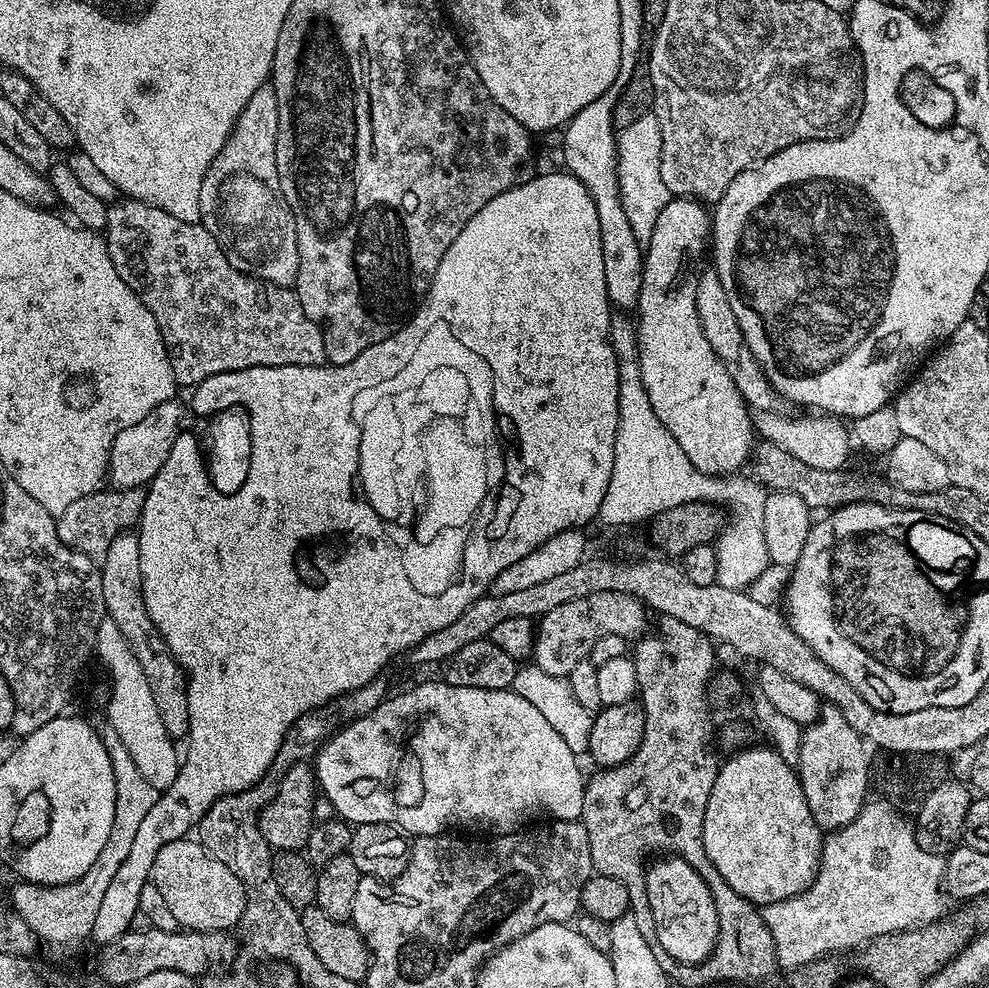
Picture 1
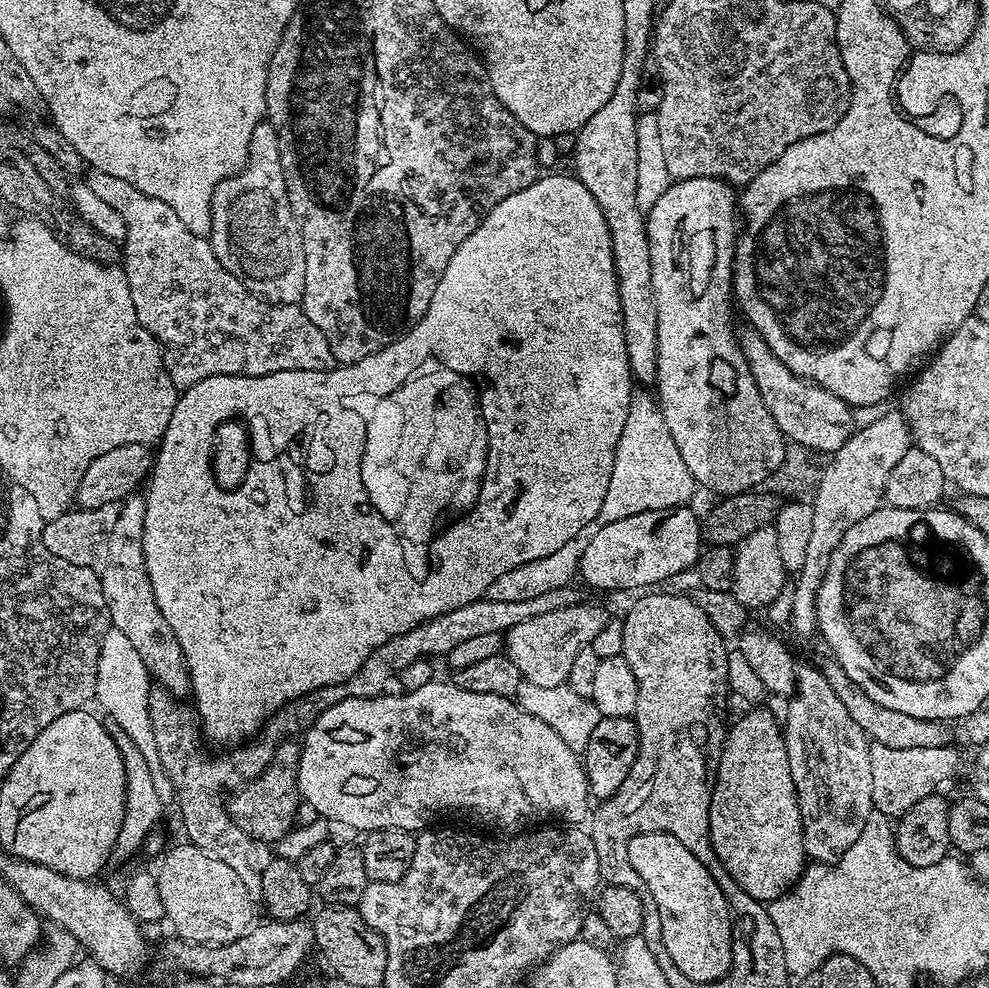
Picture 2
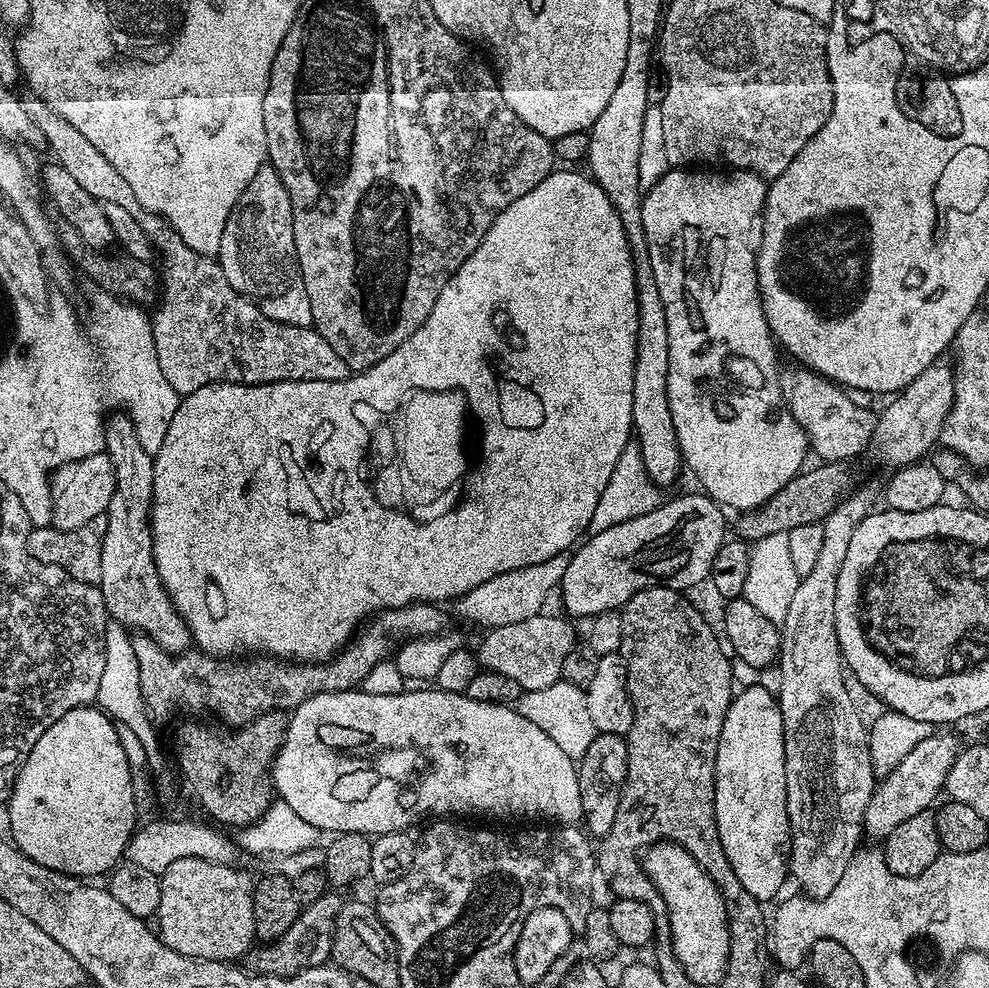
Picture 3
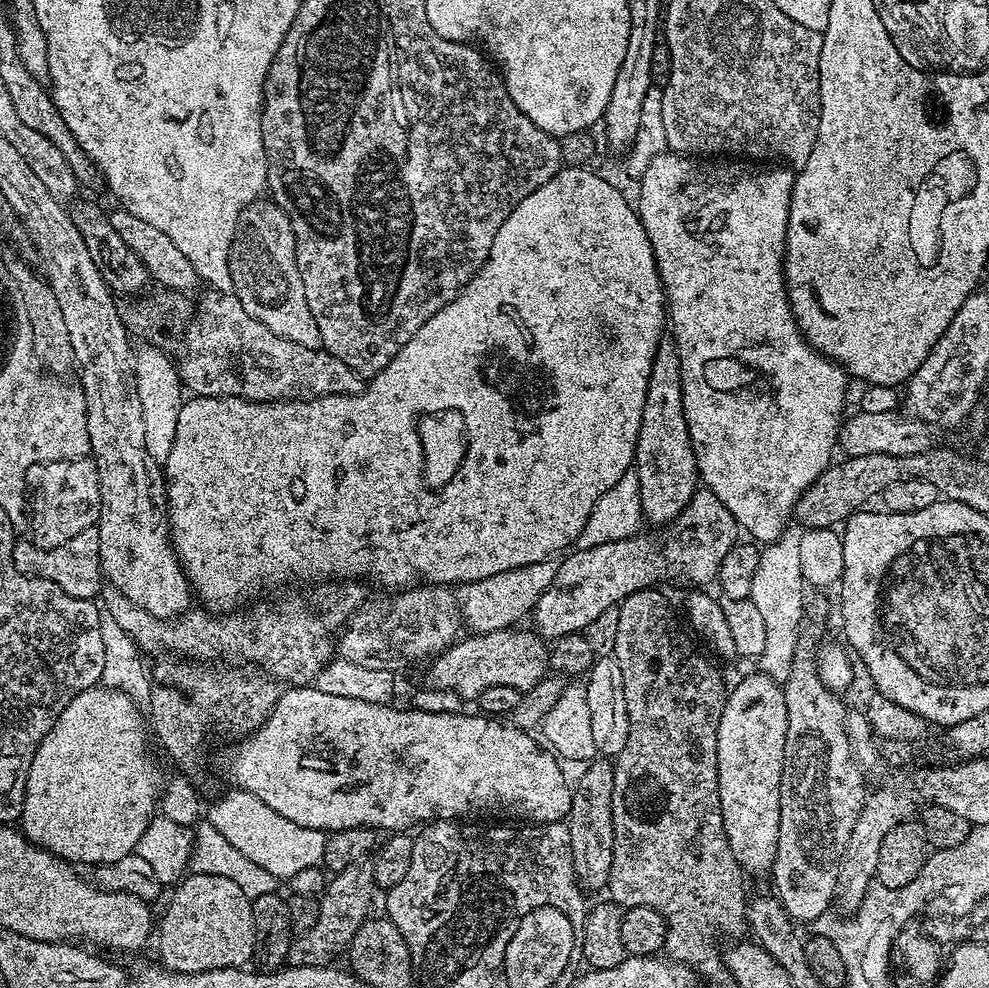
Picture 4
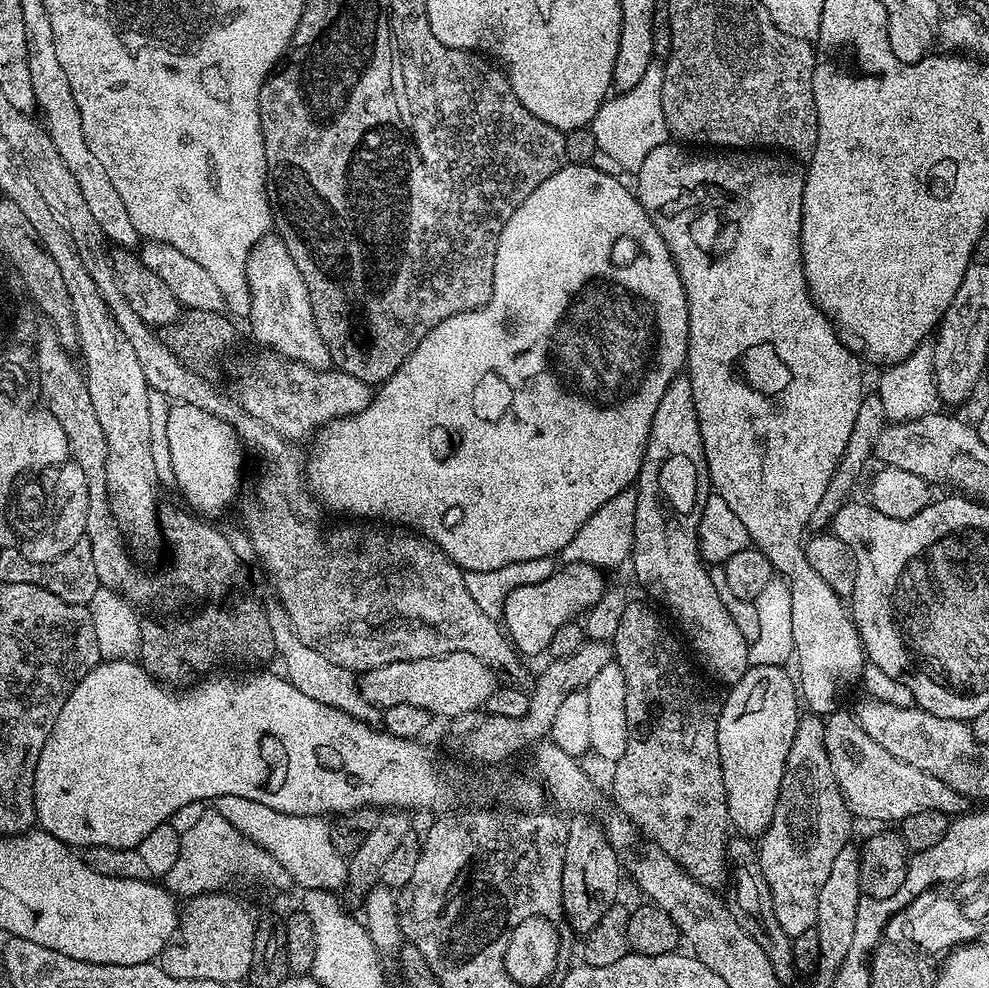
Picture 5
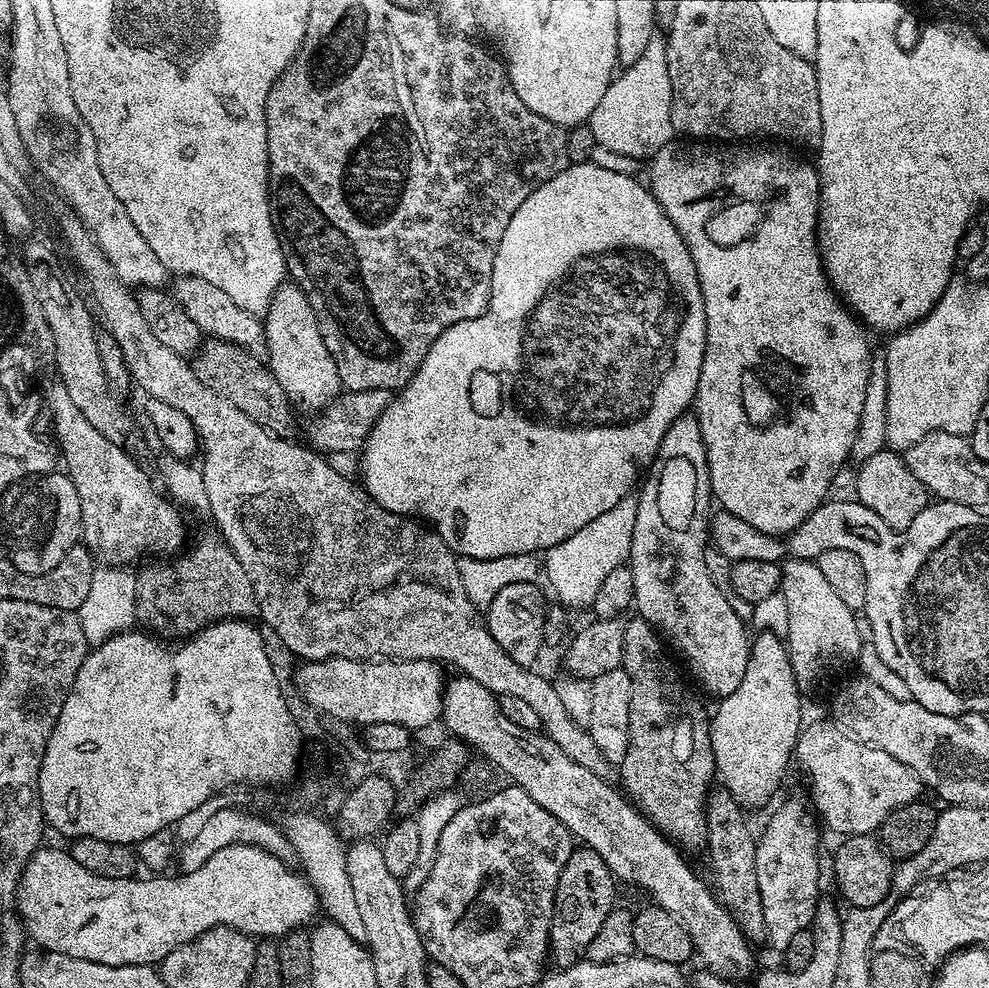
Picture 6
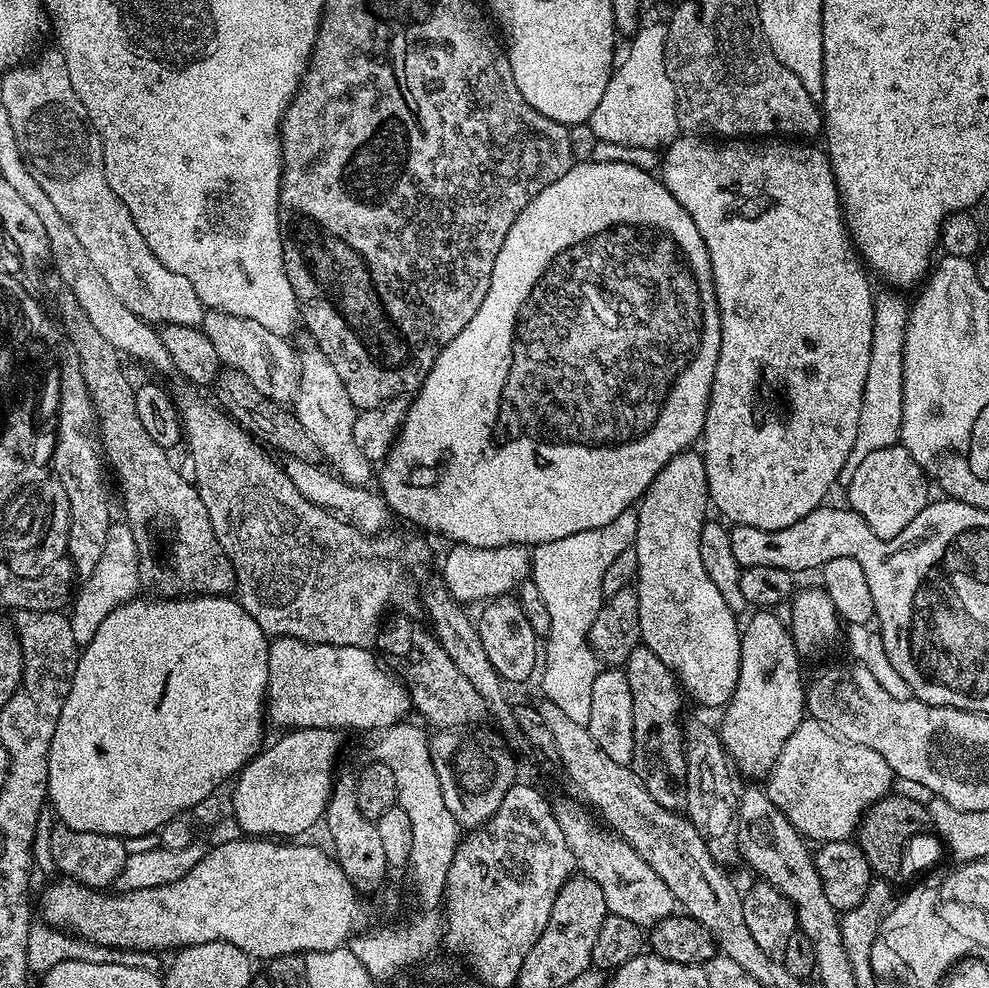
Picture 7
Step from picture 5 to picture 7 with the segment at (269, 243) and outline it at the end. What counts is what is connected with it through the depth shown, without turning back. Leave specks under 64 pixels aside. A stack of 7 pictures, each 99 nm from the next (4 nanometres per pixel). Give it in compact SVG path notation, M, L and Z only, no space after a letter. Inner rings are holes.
M307 334L298 336L294 340L300 358L300 385L294 401L298 422L302 422L306 434L310 434L310 439L318 446L321 457L325 461L329 460L327 463L335 475L347 484L371 485L374 480L373 461L368 460L354 443L354 422L358 410L350 402L350 394L346 394L346 386L342 386L342 378L338 378L330 358L322 354L314 338Z

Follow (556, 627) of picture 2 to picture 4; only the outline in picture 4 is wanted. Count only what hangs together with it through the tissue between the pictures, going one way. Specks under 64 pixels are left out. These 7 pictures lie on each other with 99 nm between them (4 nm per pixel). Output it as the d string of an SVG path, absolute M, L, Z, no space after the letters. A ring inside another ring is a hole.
M519 627L503 628L497 632L468 634L457 639L432 661L431 682L437 689L456 692L461 701L475 701L482 690L490 686L514 686L527 690L549 675L549 645L543 636L532 632L519 632Z

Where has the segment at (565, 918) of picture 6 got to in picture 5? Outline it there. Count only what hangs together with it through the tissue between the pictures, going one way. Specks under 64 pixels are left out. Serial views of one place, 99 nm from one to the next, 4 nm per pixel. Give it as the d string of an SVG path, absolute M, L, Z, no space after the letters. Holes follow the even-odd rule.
M580 814L576 821L568 824L568 837L566 838L566 858L562 870L562 902L564 903L563 915L568 916L568 924L579 934L587 934L598 926L602 914L611 904L617 903L620 892L620 876L622 877L622 865L616 858L616 852L610 846L610 842L604 837L603 827L592 820L587 820L587 815Z

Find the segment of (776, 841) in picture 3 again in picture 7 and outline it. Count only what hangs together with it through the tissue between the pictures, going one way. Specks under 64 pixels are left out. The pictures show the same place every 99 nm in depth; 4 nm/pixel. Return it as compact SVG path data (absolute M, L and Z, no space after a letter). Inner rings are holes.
M756 610L747 617L748 625L745 623L740 633L738 686L718 723L724 751L739 775L767 777L778 754L782 754L782 746L786 746L786 738L806 718L806 684L800 681L802 657L796 651L789 625L776 615L772 610Z

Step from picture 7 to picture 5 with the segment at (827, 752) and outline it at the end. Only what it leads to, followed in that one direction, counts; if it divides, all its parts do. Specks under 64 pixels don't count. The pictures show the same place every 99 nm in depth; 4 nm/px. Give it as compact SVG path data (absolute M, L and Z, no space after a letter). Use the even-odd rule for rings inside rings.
M839 710L827 717L824 745L836 785L840 787L840 794L853 817L899 822L910 818L910 814L918 814L918 810L938 810L950 818L969 811L969 797L946 786L940 778L934 778L934 774L926 774L926 770L918 770L918 766L910 766L882 750L882 746L860 728L851 711Z

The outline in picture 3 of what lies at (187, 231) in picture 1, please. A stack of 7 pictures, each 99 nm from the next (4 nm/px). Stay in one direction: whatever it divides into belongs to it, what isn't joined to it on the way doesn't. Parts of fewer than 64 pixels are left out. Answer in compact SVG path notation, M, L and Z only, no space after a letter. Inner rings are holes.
M29 95L24 100L24 109L38 125L38 130L42 130L48 143L47 151L56 155L53 156L55 163L60 164L62 170L70 174L70 178L75 178L101 204L115 202L117 206L130 210L130 214L138 218L138 226L146 230L146 238L150 238L153 249L164 259L162 295L155 305L156 313L153 311L150 319L154 334L154 350L158 350L158 366L162 366L162 374L166 377L166 382L174 386L179 396L183 398L194 394L194 390L202 390L202 386L207 384L269 384L287 380L338 382L349 376L350 370L346 362L338 358L330 342L326 342L326 338L322 338L322 334L318 334L315 328L290 326L266 318L266 314L262 314L262 310L255 302L243 296L238 290L234 290L230 282L226 282L226 274L222 266L213 257L203 256L190 250L190 246L186 246L186 242L178 238L176 231L161 216L145 212L144 207L134 198L134 190L130 190L126 178L122 178L122 174L118 174L118 170L114 170L114 166L106 162L106 158L100 151L83 134L74 130L74 126L70 126L66 118L62 118L62 114L58 114L49 104L33 95Z

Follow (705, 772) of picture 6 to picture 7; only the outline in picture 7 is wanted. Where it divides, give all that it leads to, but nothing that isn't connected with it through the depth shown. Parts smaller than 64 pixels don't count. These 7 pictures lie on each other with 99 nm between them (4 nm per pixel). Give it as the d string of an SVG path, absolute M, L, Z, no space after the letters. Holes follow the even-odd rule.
M635 648L624 673L630 682L630 698L634 698L634 757L635 763L644 764L642 779L650 794L662 806L673 810L684 807L686 798L686 766L684 765L684 730L680 720L682 689L676 675L665 666L654 650Z

